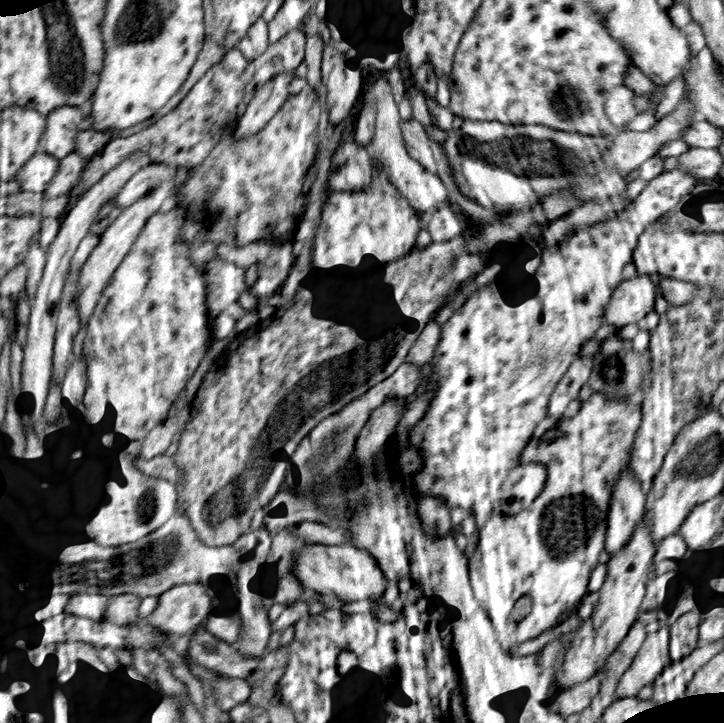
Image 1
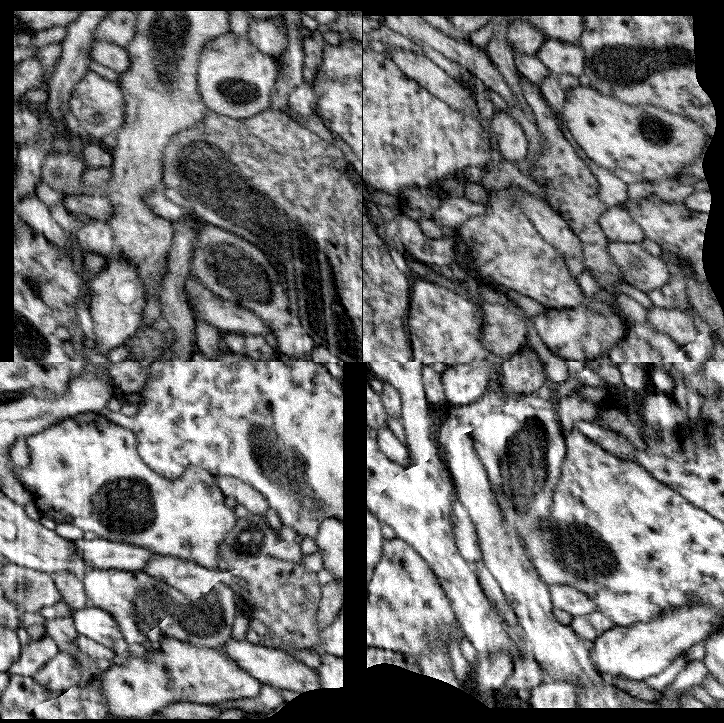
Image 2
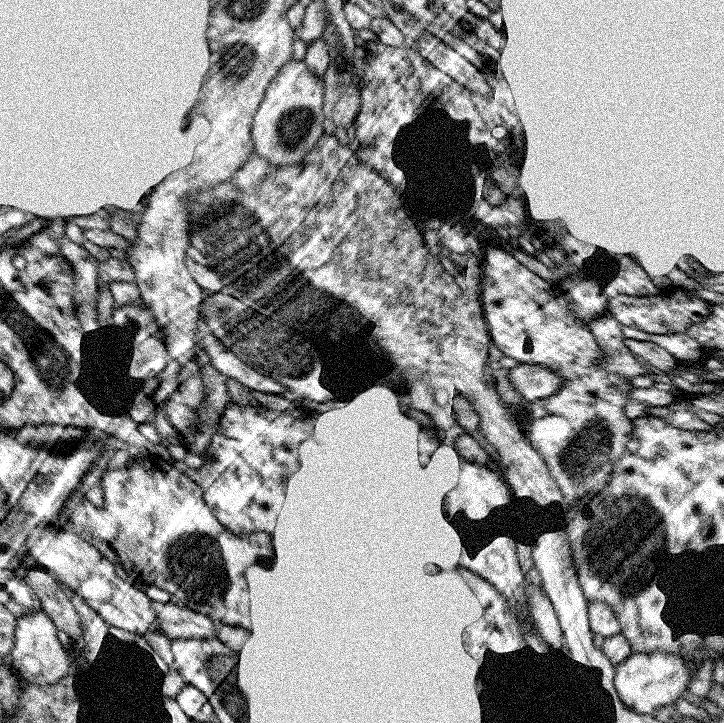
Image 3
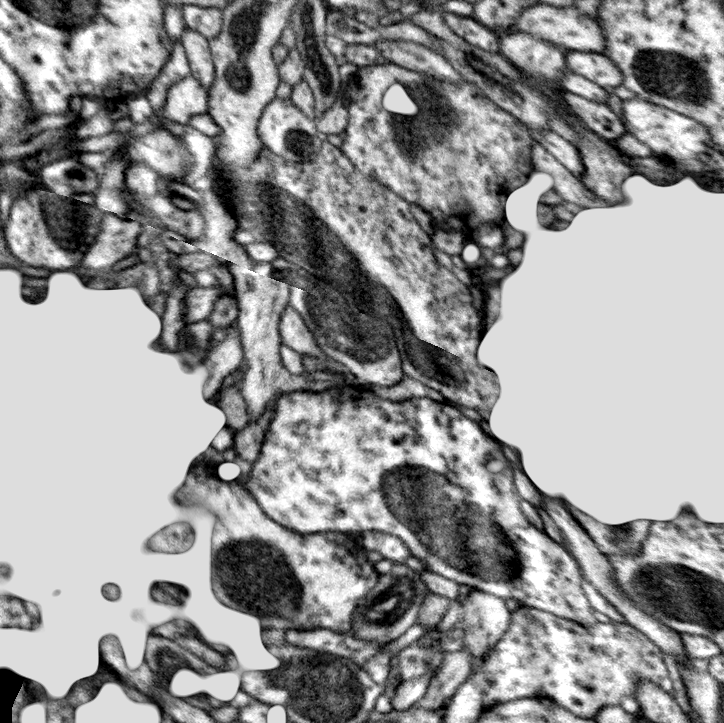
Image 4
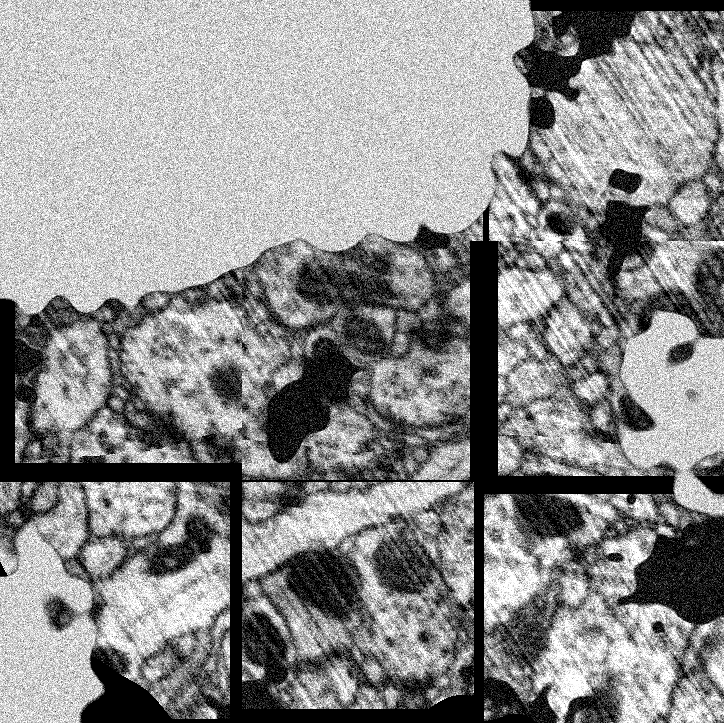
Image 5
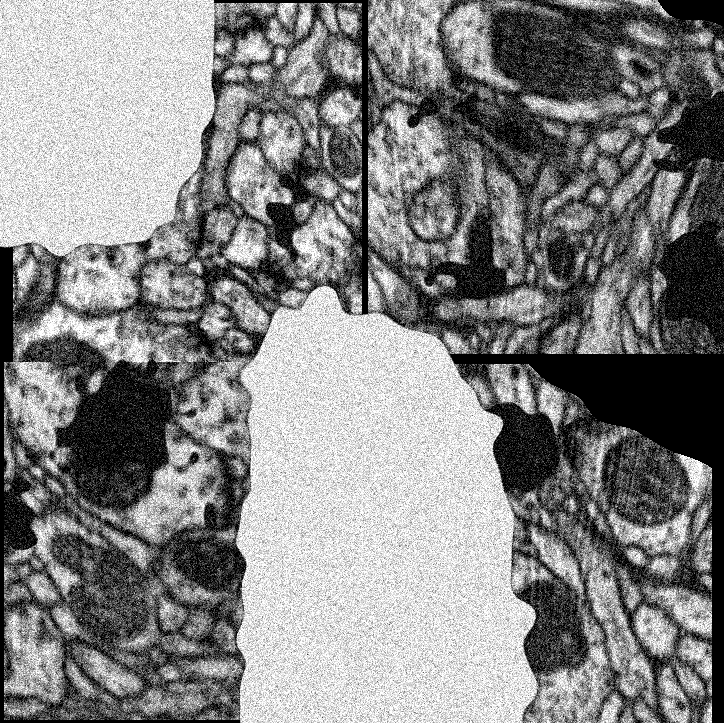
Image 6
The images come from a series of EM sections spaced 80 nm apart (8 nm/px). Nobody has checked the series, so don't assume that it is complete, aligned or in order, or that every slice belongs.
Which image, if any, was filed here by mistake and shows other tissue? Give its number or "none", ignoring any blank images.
5

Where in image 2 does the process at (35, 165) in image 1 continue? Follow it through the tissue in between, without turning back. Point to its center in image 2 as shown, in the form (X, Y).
(521, 35)

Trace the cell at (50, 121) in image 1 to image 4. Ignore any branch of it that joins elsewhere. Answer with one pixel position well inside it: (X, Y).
(598, 69)

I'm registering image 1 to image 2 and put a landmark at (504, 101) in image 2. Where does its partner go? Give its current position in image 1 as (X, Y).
(112, 193)

